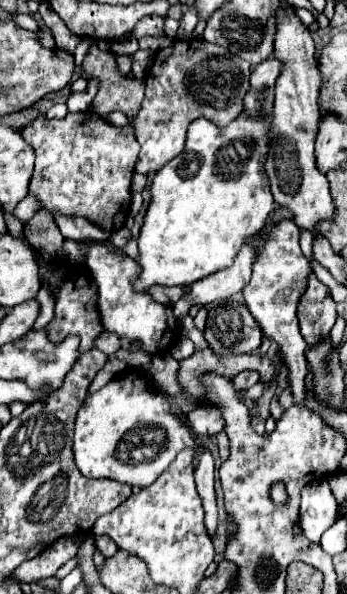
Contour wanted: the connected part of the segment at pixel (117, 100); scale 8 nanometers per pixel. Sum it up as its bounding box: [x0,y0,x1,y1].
[83,44,143,120]

